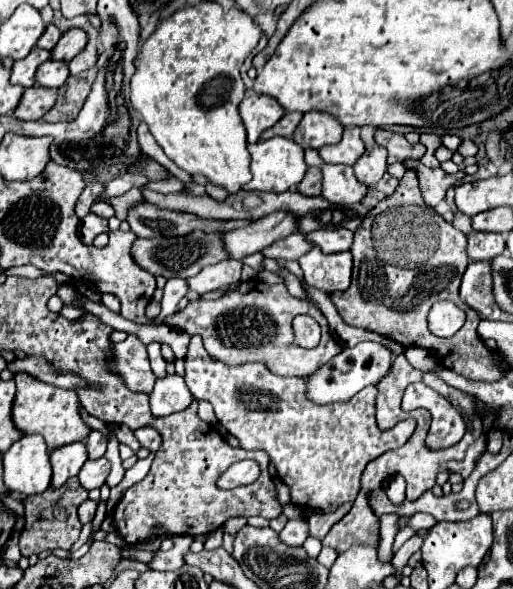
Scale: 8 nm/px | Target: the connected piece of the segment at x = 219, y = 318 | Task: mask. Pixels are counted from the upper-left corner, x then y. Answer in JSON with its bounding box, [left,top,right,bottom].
[164,279,342,377]

